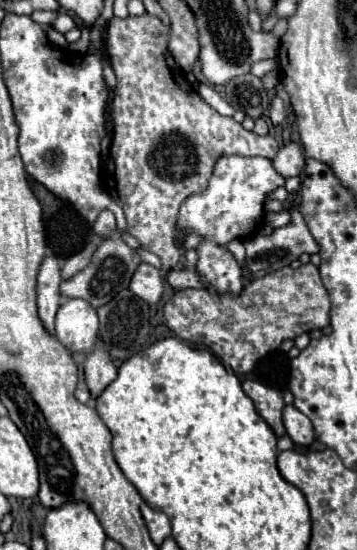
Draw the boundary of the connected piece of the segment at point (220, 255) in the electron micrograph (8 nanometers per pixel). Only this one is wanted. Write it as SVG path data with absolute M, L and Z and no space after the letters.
M223 156L219 158L219 162L215 164L213 176L209 180L209 186L205 192L189 196L179 210L179 226L185 230L185 234L197 232L203 236L201 244L197 246L199 252L199 262L197 262L197 270L203 278L203 282L207 284L207 290L211 292L227 292L231 290L233 294L237 294L243 288L243 276L241 276L241 268L237 264L237 260L231 256L231 252L225 250L225 242L233 240L233 238L245 238L251 230L251 226L257 222L257 216L263 216L263 200L265 194L273 192L275 188L283 186L285 180L273 170L271 160L267 158L243 158L243 156Z

